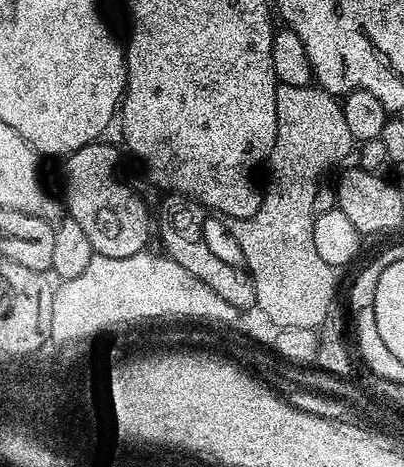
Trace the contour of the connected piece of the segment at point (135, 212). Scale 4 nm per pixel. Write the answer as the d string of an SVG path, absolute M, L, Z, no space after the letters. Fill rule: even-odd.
M101 139L92 141L64 158L61 185L65 188L65 209L69 212L66 214L68 220L79 223L96 256L127 259L146 252L151 213L149 217L144 199L117 174L116 147L103 142Z

